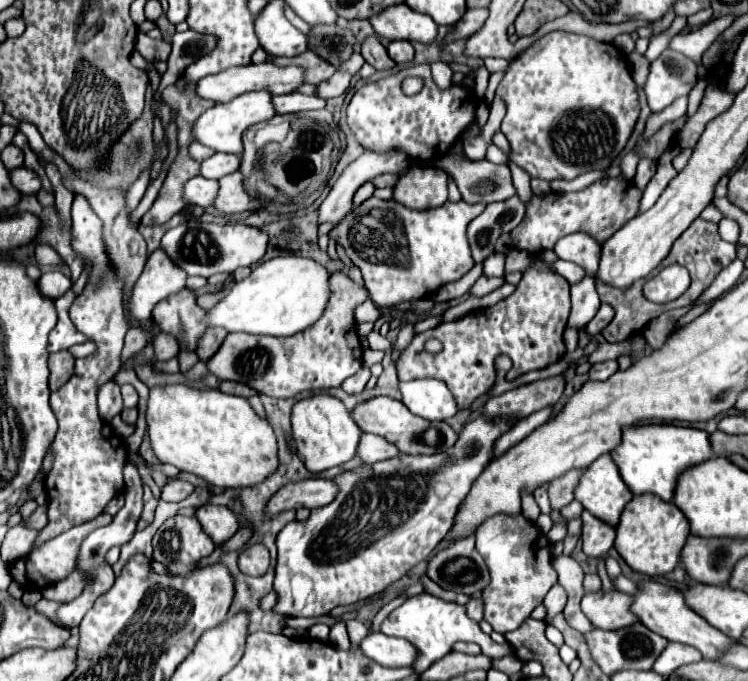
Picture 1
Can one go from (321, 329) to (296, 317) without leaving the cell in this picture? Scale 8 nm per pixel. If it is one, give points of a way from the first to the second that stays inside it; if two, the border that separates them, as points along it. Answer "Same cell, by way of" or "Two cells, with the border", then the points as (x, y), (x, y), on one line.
Two cells, with the border (227, 333), (241, 332), (255, 335), (290, 337), (303, 332), (308, 326), (314, 324), (325, 310), (329, 298), (329, 275)

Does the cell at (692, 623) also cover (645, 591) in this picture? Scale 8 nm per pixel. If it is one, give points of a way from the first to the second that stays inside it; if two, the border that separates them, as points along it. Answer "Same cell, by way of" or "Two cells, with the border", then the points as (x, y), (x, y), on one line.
Same cell, by way of (673, 601)

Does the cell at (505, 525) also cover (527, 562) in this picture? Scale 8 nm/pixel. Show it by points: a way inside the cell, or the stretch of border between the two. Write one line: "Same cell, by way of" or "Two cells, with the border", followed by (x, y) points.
Same cell, by way of (524, 540)

